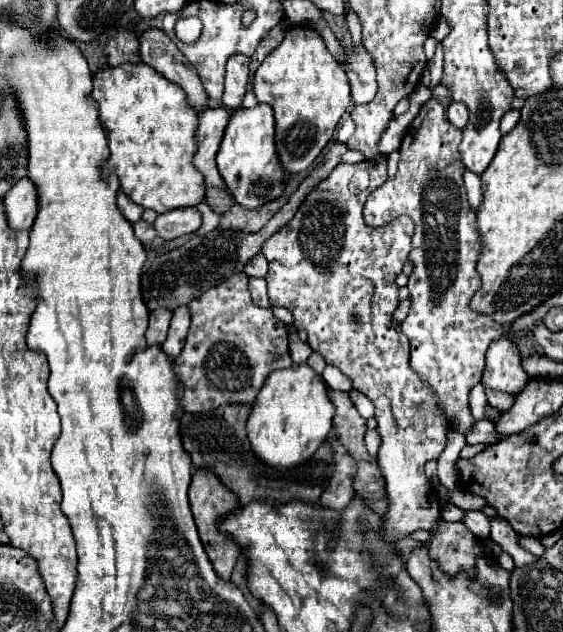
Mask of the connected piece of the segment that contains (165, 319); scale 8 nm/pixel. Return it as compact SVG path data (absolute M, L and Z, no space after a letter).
M166 308L154 310L150 314L150 326L148 326L148 332L146 332L148 344L162 344L166 340L170 320L172 320L172 310L166 310Z

